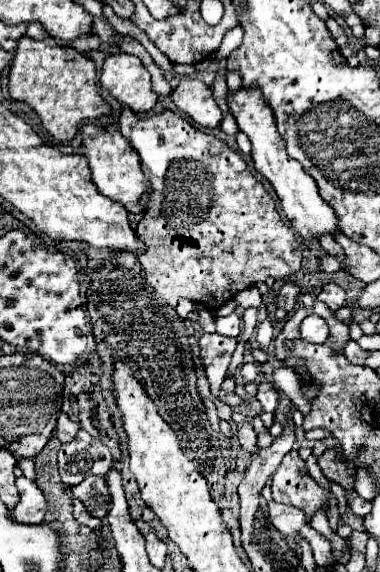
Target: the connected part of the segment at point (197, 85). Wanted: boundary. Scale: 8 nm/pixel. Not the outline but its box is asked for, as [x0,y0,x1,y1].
[171,78,223,128]

